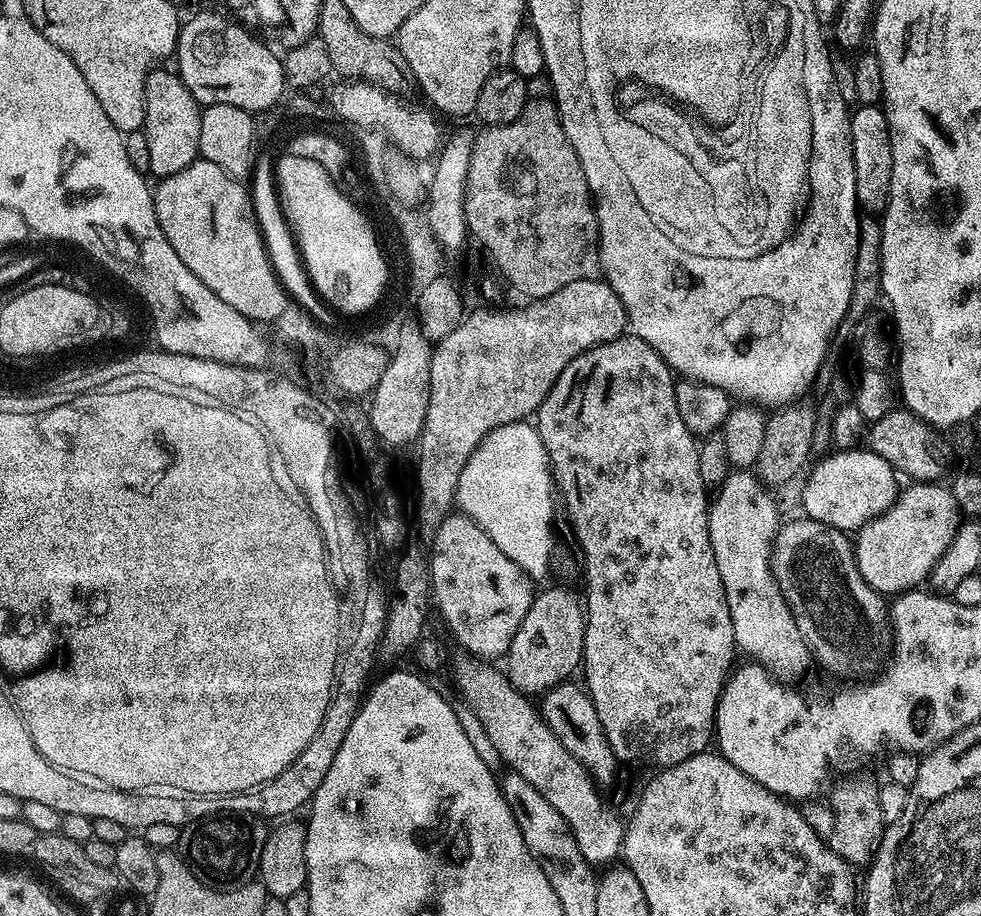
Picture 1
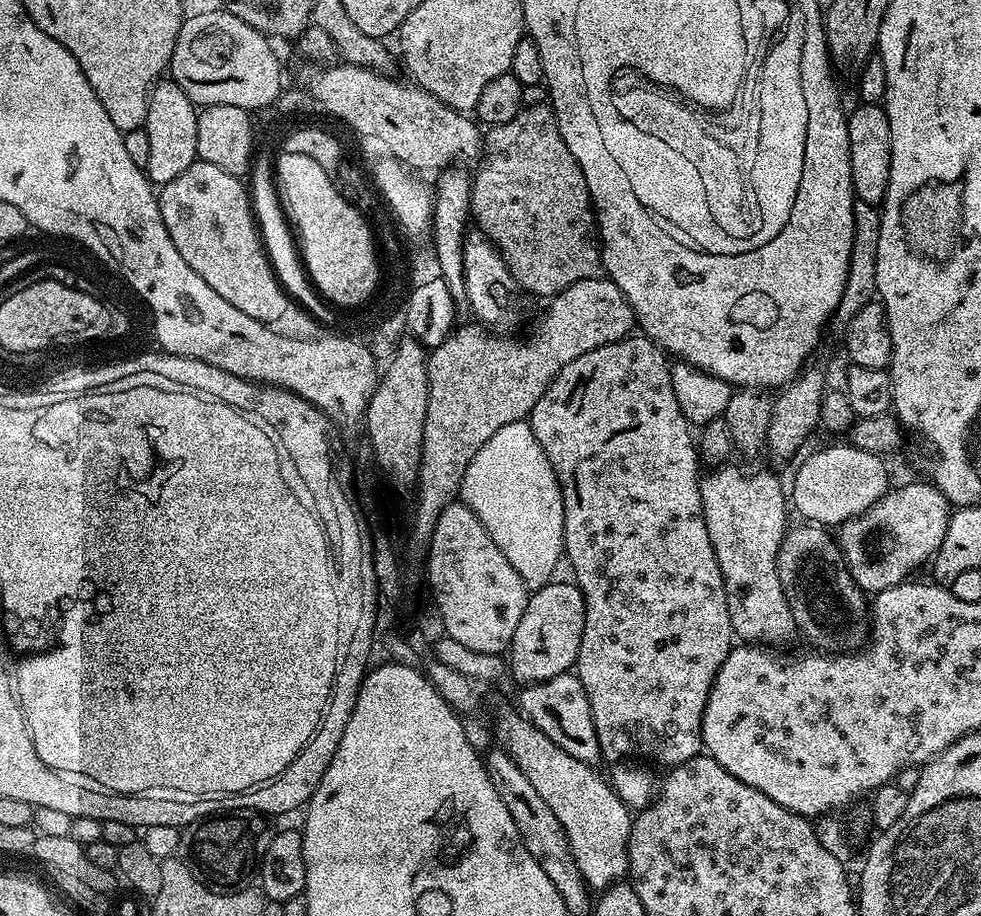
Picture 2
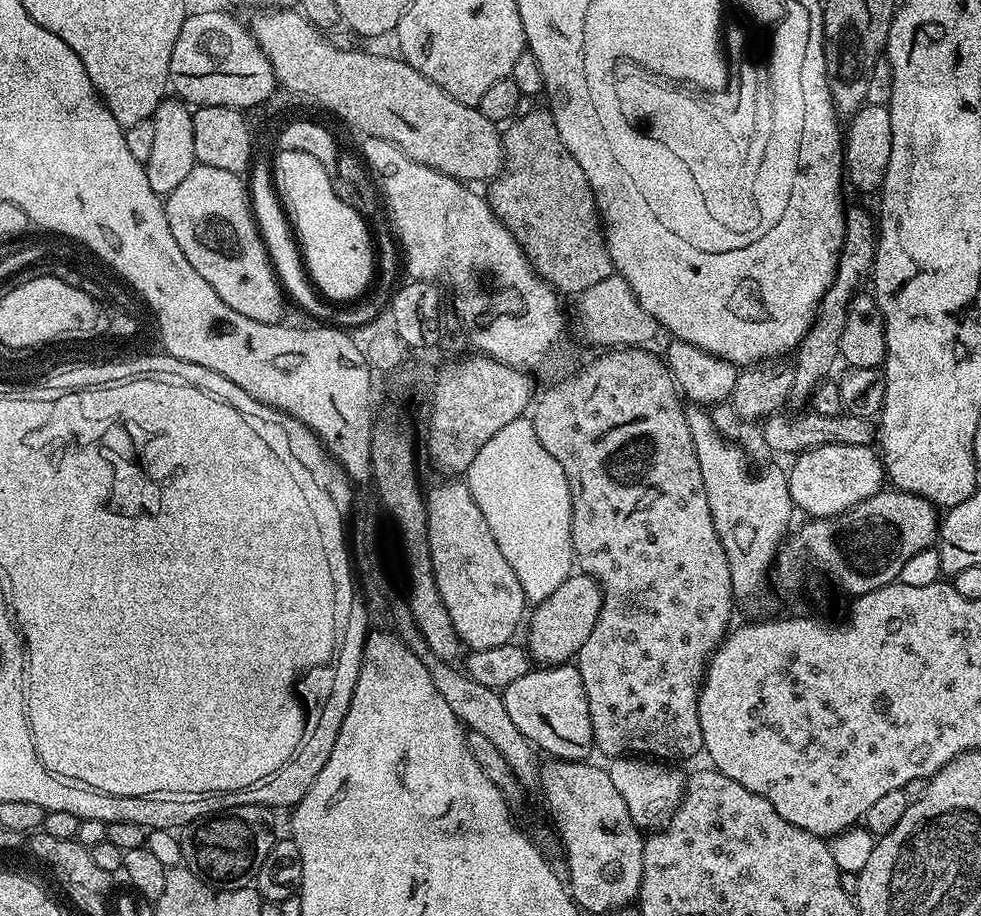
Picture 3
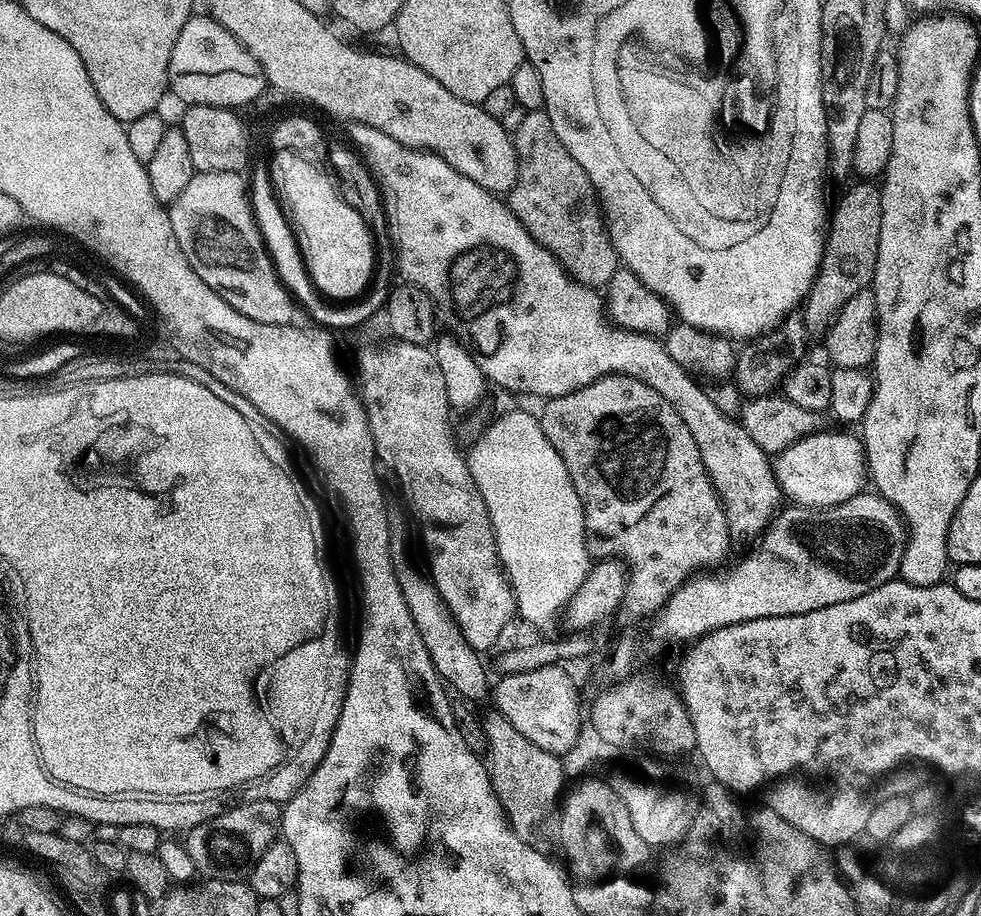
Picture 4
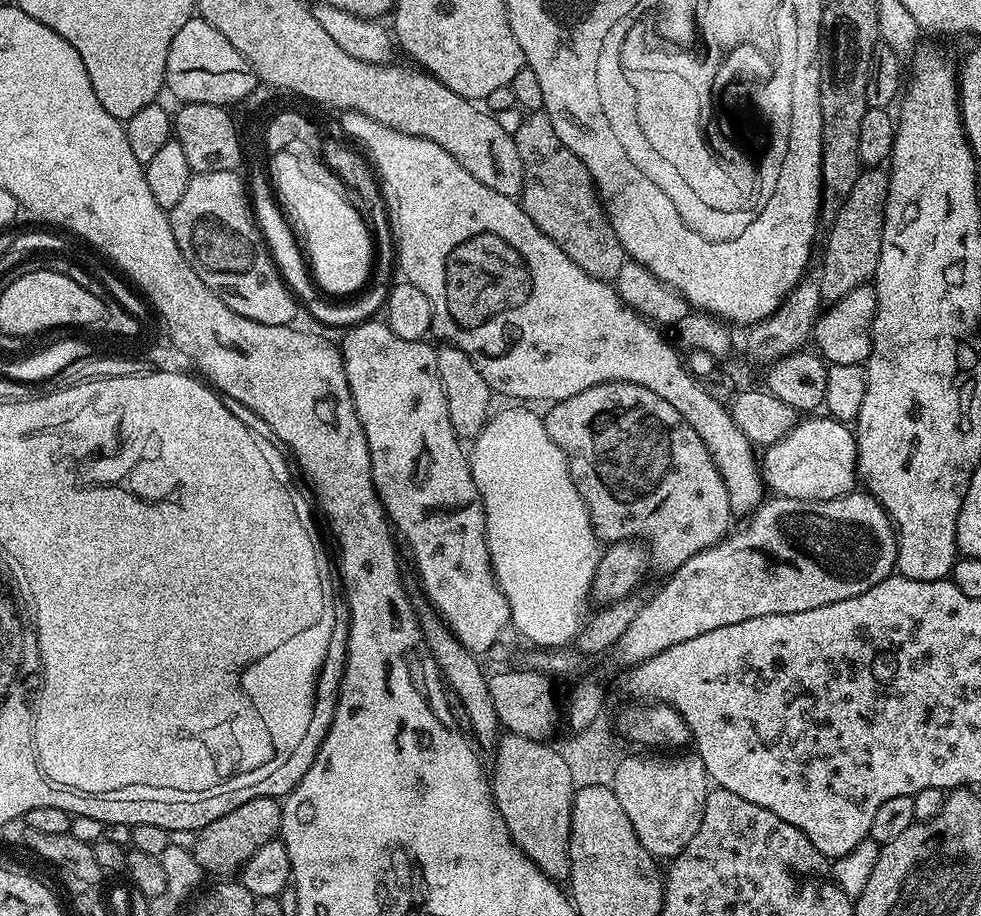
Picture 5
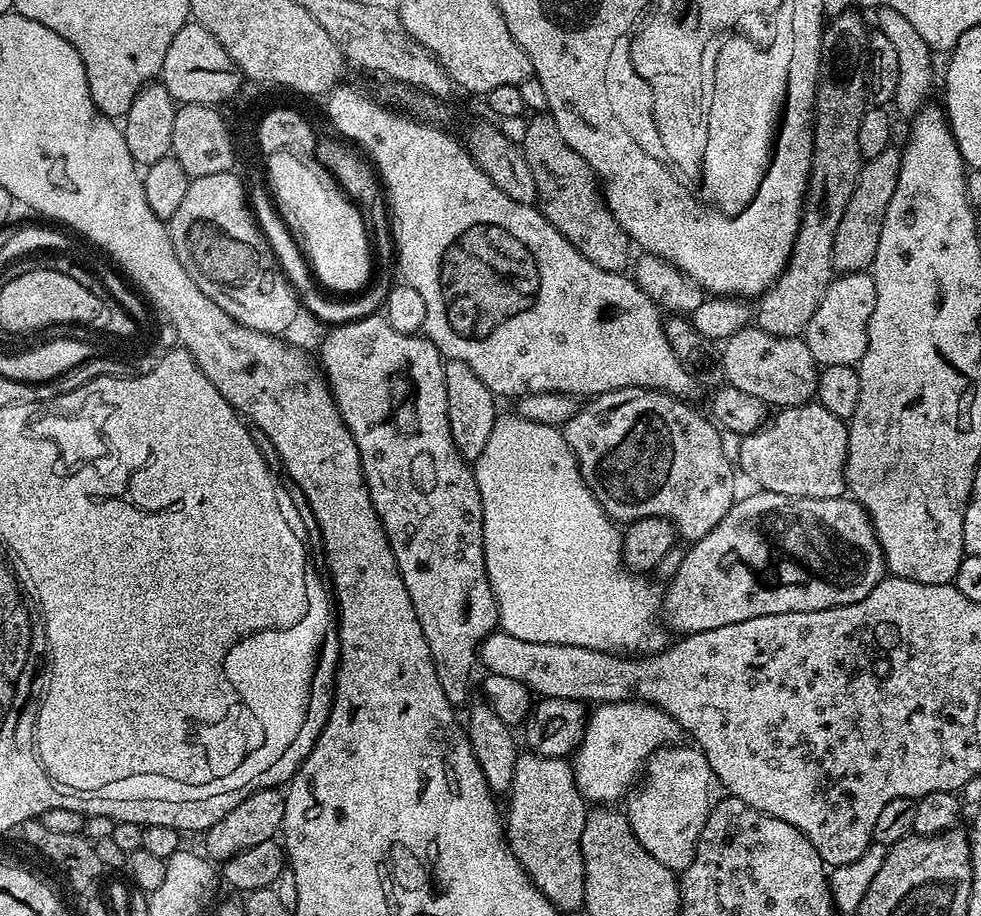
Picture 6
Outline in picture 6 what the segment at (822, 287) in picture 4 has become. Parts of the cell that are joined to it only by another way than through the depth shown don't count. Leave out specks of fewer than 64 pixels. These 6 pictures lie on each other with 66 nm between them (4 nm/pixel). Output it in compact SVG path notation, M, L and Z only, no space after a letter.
M889 146L878 158L864 160L856 179L854 194L846 202L846 214L838 222L838 234L834 234L833 269L837 273L862 272L871 269L878 254L878 238L882 238L882 222L886 222L886 206L894 198L894 186L898 186L901 149Z

